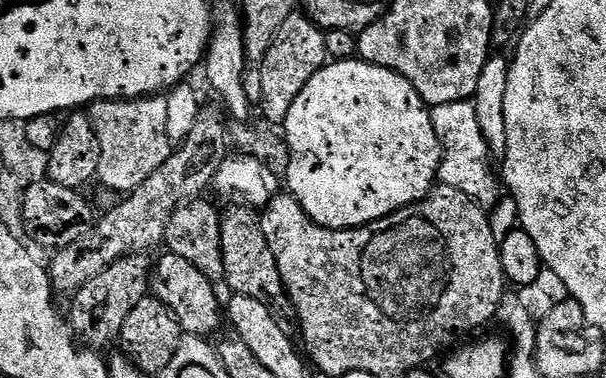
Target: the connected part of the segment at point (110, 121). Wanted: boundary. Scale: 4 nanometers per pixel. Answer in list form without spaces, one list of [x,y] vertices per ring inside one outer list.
[[[145,96],[123,100],[101,100],[87,107],[86,113],[97,134],[101,149],[96,178],[108,190],[131,192],[138,188],[174,152],[168,135],[168,99],[164,96]]]

